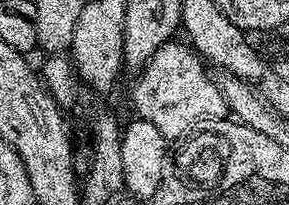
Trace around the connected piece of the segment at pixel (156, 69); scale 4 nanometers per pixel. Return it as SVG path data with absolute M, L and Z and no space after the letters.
M173 39L158 47L158 51L149 59L147 65L139 70L137 77L140 78L132 85L132 105L136 108L135 116L139 120L154 123L154 127L158 127L158 131L162 131L162 135L169 139L183 138L201 123L218 121L229 116L228 104L222 99L222 91L218 91L213 74L208 74L209 66L187 44L179 45L178 42L179 40Z

